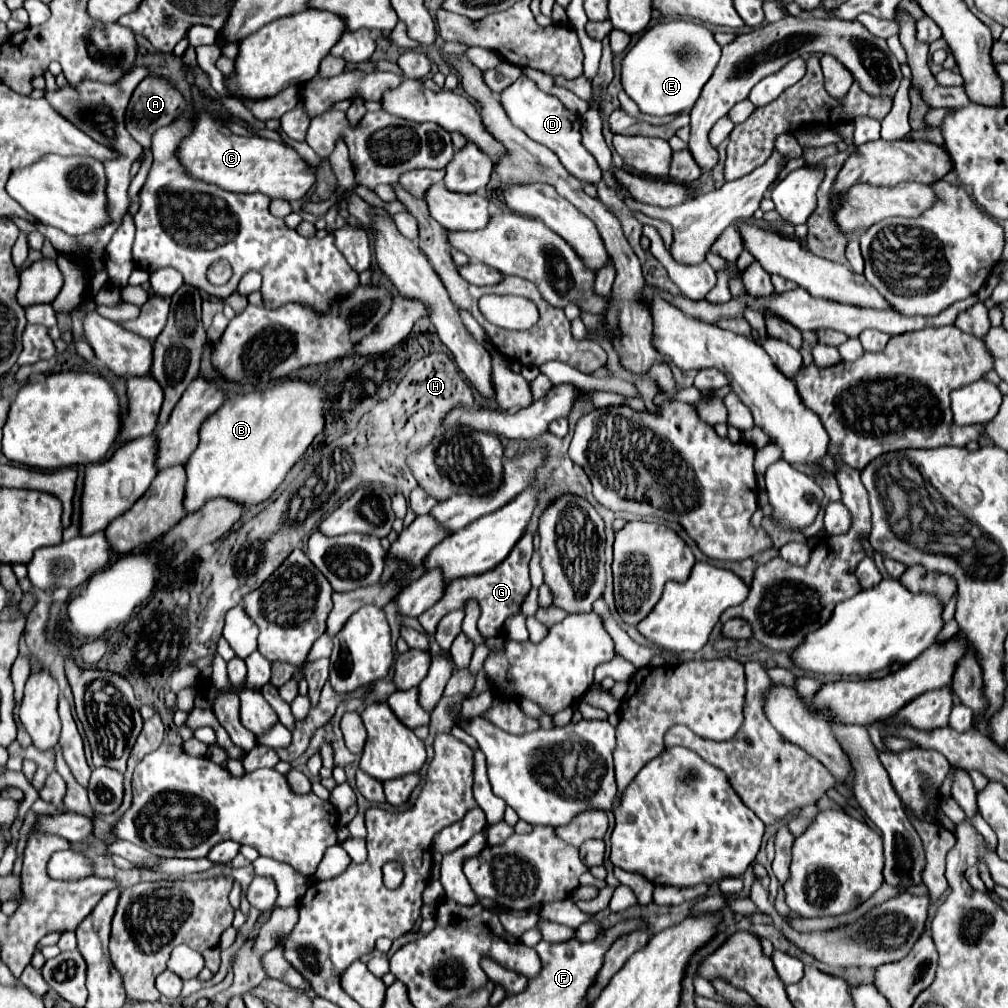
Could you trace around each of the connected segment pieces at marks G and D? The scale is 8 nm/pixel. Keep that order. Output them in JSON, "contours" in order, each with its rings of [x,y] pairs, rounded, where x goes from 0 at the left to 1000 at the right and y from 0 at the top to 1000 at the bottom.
{"contours":[[[[523,527],[515,535],[515,541],[511,541],[511,545],[505,549],[503,557],[499,557],[499,561],[493,561],[487,568],[479,568],[475,572],[459,572],[459,574],[449,576],[447,580],[443,580],[438,596],[432,598],[428,604],[424,604],[422,608],[416,610],[418,622],[426,630],[430,630],[432,622],[434,622],[434,618],[436,618],[436,614],[439,610],[443,610],[445,606],[457,604],[461,594],[473,594],[475,600],[477,600],[477,610],[473,619],[475,627],[481,634],[497,630],[501,614],[511,610],[517,604],[517,598],[519,598],[519,594],[523,592],[523,588],[527,584],[527,574],[525,574],[525,555],[527,555],[527,549],[529,549],[529,531]]],[[[515,76],[509,84],[505,84],[495,94],[495,100],[497,100],[503,116],[507,118],[507,122],[511,126],[515,126],[525,138],[547,148],[555,156],[557,164],[568,176],[572,176],[578,182],[588,182],[588,184],[592,184],[596,180],[596,168],[594,168],[590,156],[584,150],[580,150],[576,144],[576,132],[574,132],[576,116],[568,114],[551,94],[537,90],[529,78]]]]}

